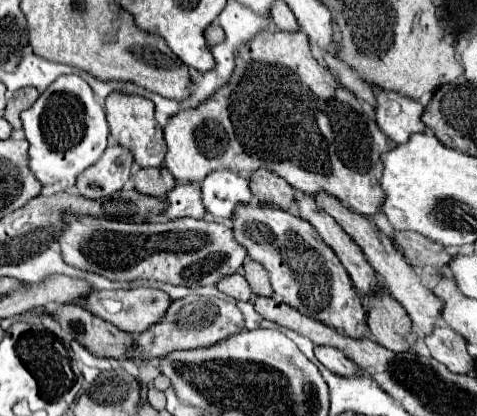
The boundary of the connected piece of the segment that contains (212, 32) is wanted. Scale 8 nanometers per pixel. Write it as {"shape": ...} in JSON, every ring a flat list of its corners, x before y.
{"shape":[[211,23,211,25,205,29,205,41,207,41,209,47,221,43,223,39,225,39,225,33,223,33,223,29,221,29,217,23]]}

